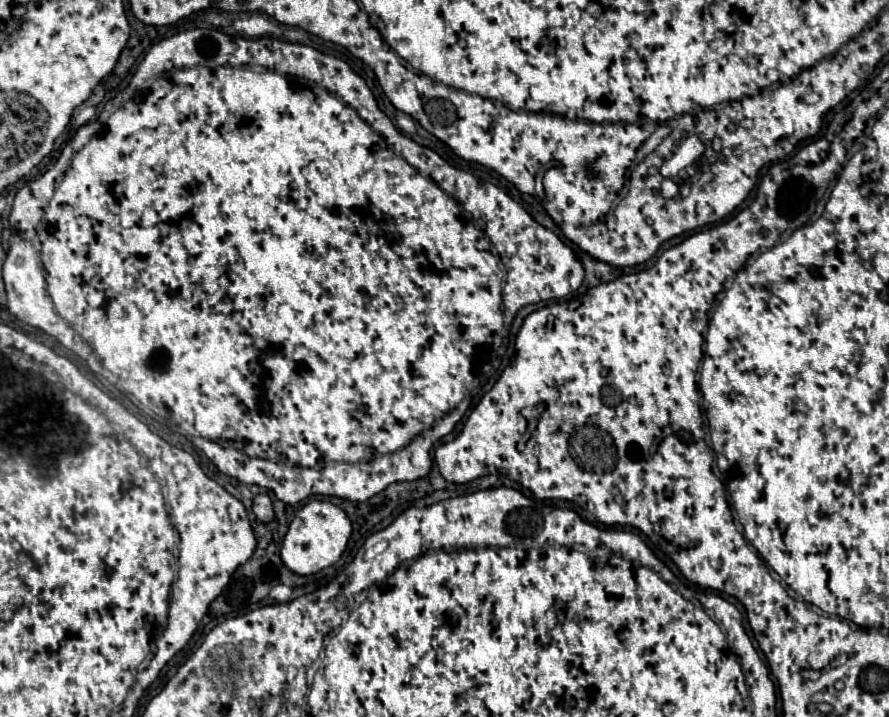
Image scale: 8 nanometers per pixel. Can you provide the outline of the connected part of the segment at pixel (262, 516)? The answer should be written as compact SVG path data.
M260 493L260 495L256 495L254 497L254 515L260 519L260 521L264 521L264 523L268 523L268 521L272 521L272 517L274 517L274 511L272 511L272 501L270 501L270 497L266 495L266 493Z

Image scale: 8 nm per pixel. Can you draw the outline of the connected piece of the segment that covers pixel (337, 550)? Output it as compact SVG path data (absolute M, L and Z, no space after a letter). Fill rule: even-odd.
M314 499L306 503L290 523L290 529L282 541L280 555L290 571L298 575L312 575L324 567L334 565L340 559L340 555L348 545L350 535L352 535L352 523L348 515L330 501Z

